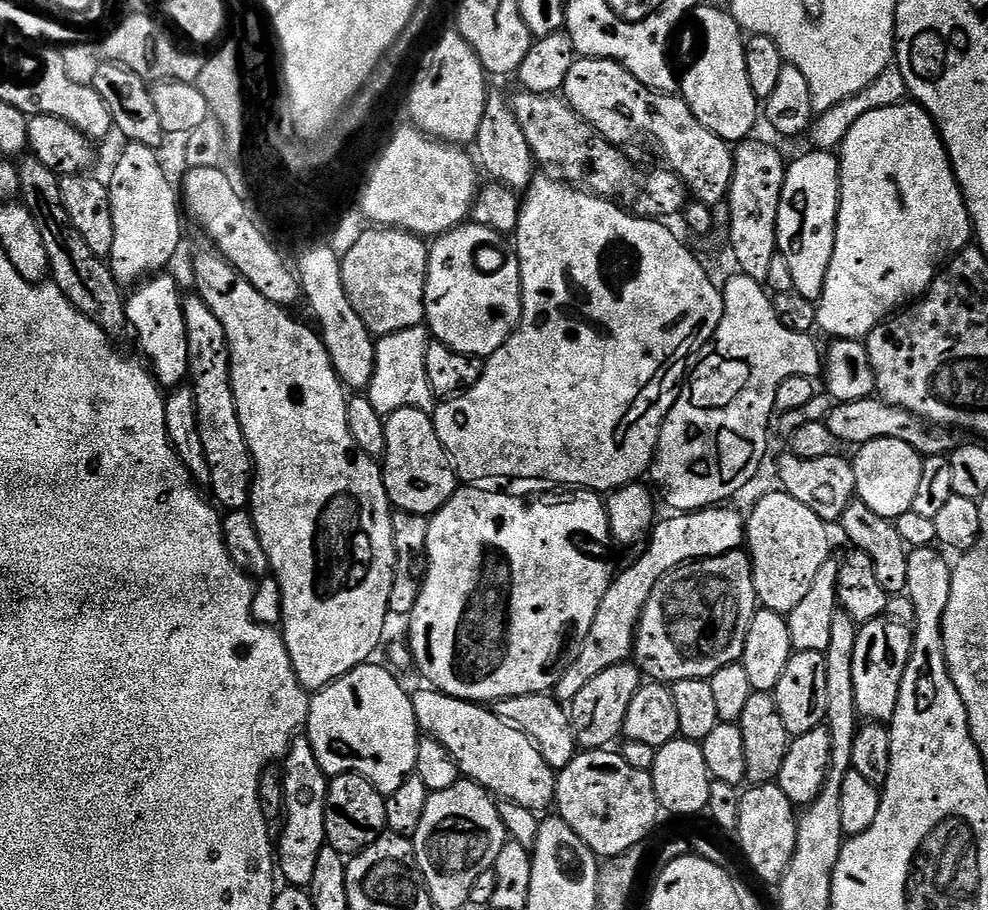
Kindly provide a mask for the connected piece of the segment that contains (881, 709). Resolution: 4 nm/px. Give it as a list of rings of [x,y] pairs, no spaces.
[[[881,618],[859,625],[854,642],[854,698],[856,713],[868,722],[891,721],[898,706],[906,662],[912,653],[913,629],[896,620]]]

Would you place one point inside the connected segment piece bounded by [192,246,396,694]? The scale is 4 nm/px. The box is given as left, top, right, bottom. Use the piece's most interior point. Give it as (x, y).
(319, 503)

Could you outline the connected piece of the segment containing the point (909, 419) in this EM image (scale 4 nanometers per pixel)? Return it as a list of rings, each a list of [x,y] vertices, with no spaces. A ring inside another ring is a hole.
[[[872,396],[833,405],[824,423],[839,443],[848,442],[851,446],[859,446],[880,437],[898,438],[925,457],[947,455],[956,446],[953,438],[955,435],[947,429],[932,427],[913,412],[905,408],[890,407],[889,404]]]

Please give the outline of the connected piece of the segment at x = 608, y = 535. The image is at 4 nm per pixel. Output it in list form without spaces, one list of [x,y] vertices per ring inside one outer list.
[[[457,487],[453,496],[429,519],[424,543],[426,567],[422,572],[420,593],[416,595],[412,614],[406,620],[406,643],[412,652],[412,663],[415,671],[420,671],[437,692],[445,692],[459,700],[495,702],[539,692],[548,694],[555,689],[569,664],[578,658],[580,647],[586,642],[586,634],[590,634],[590,626],[594,626],[594,614],[598,614],[598,606],[614,579],[612,552],[608,549],[614,544],[612,528],[608,524],[608,509],[605,501],[591,490],[564,490],[560,497],[544,496],[527,504],[508,492],[487,492],[484,488],[487,487]]]

